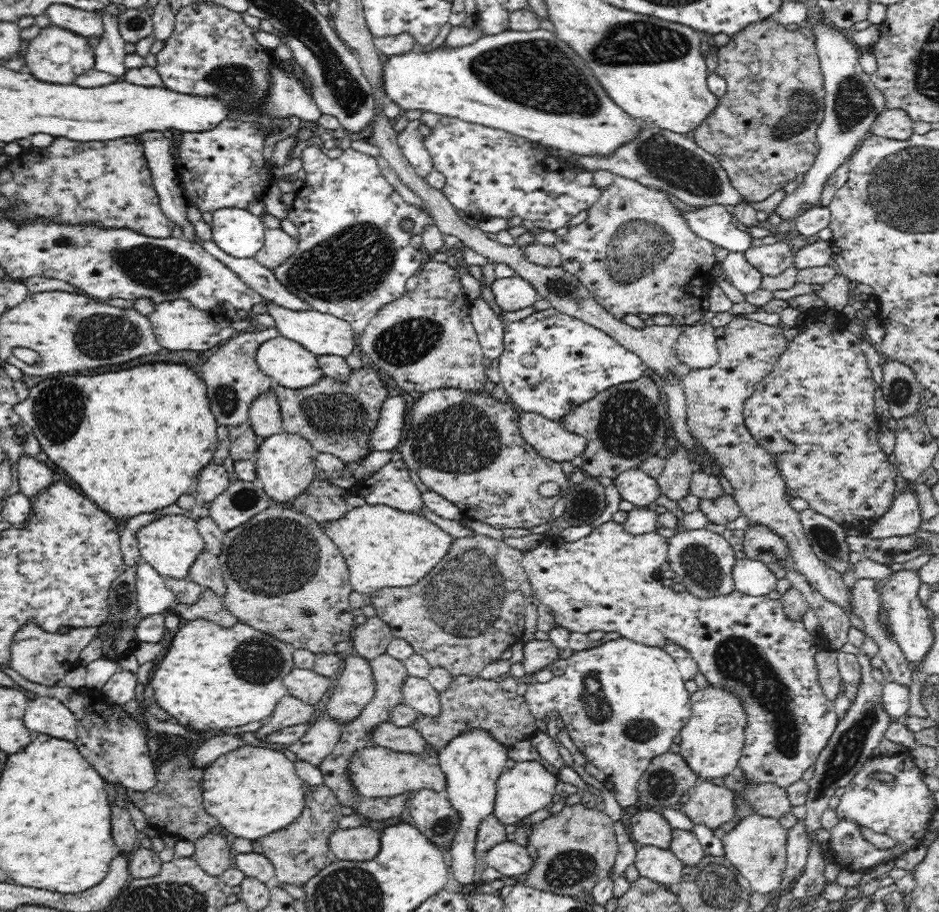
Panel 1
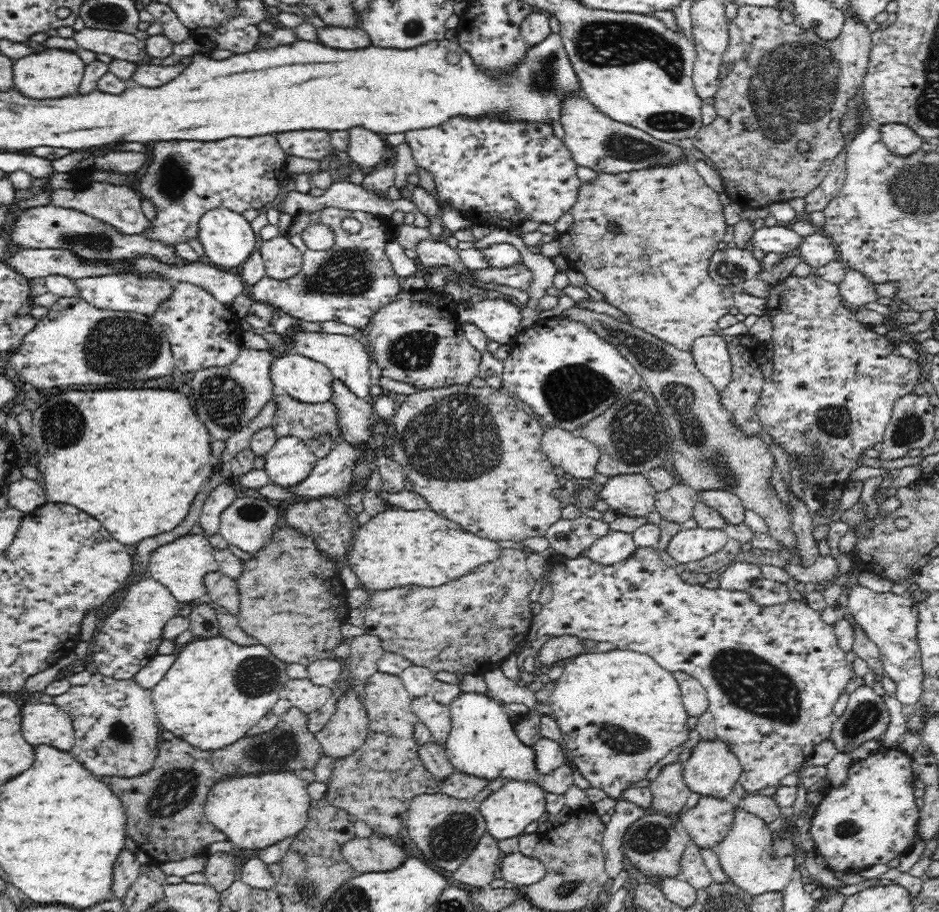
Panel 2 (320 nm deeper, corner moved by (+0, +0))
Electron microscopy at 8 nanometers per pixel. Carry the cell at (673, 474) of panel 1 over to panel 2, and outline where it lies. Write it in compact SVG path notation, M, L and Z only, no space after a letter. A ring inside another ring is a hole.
M675 484L672 489L655 494L654 510L668 522L682 524L693 518L693 510L698 502L698 493L684 484Z

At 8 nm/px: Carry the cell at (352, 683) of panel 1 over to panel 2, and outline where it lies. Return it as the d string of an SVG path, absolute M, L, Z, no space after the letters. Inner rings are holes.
M356 692L339 698L336 712L326 726L315 732L324 755L336 762L356 752L367 739L368 717Z

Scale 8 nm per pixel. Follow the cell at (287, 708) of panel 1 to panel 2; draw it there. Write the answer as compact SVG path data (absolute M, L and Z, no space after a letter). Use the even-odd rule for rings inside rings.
M290 707L279 716L279 723L272 730L244 736L218 750L200 750L176 736L170 741L160 739L152 768L140 776L111 777L106 780L108 788L120 796L125 808L126 833L139 850L161 863L206 854L208 845L190 840L198 836L198 832L208 832L208 844L227 840L226 835L206 818L204 804L210 789L216 783L228 780L226 776L260 776L279 772L298 774L296 771L301 769L312 771L323 752L315 733L308 730L307 724L308 715L296 707Z

